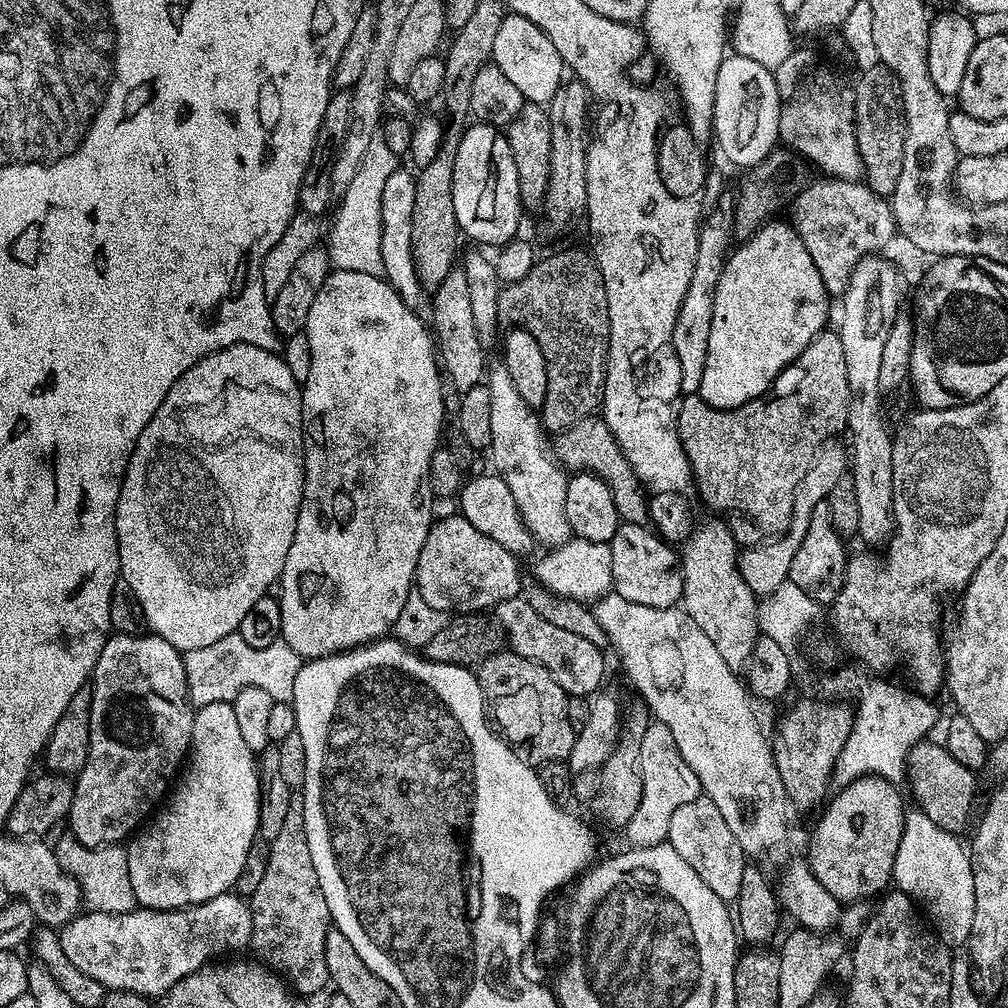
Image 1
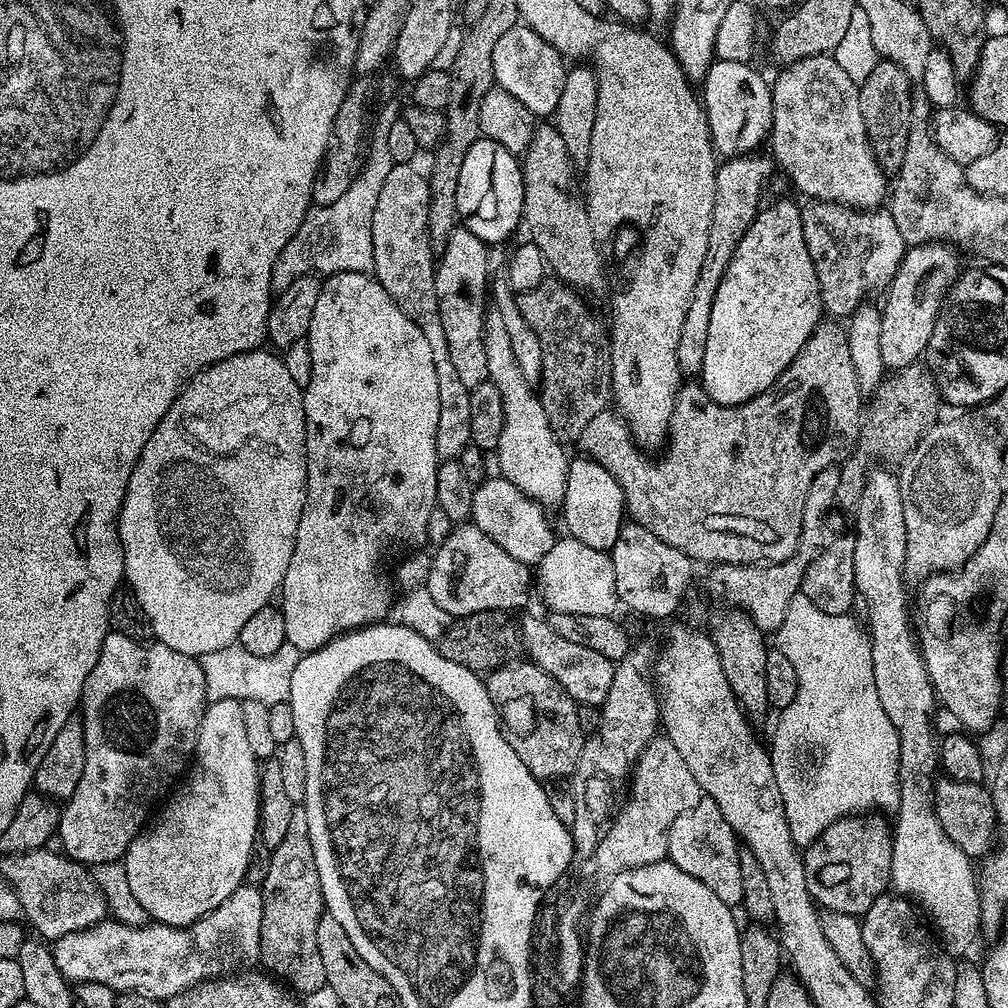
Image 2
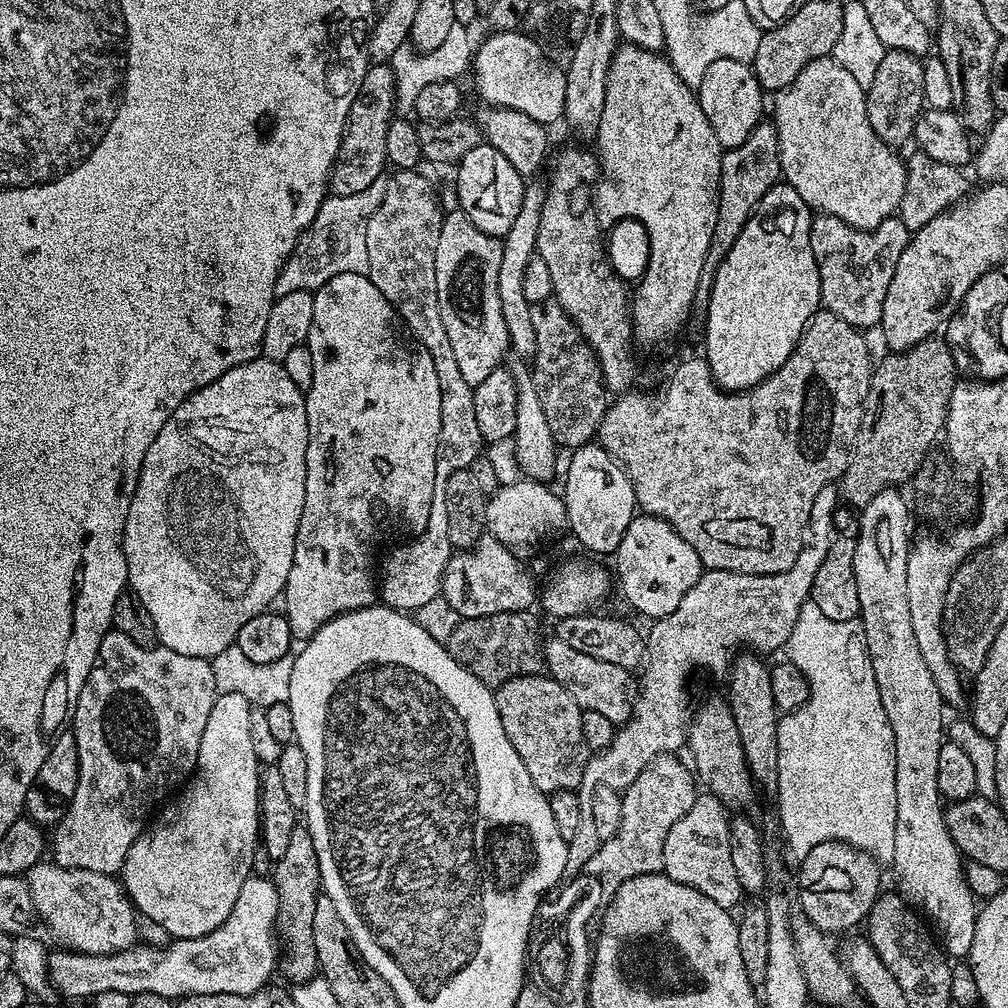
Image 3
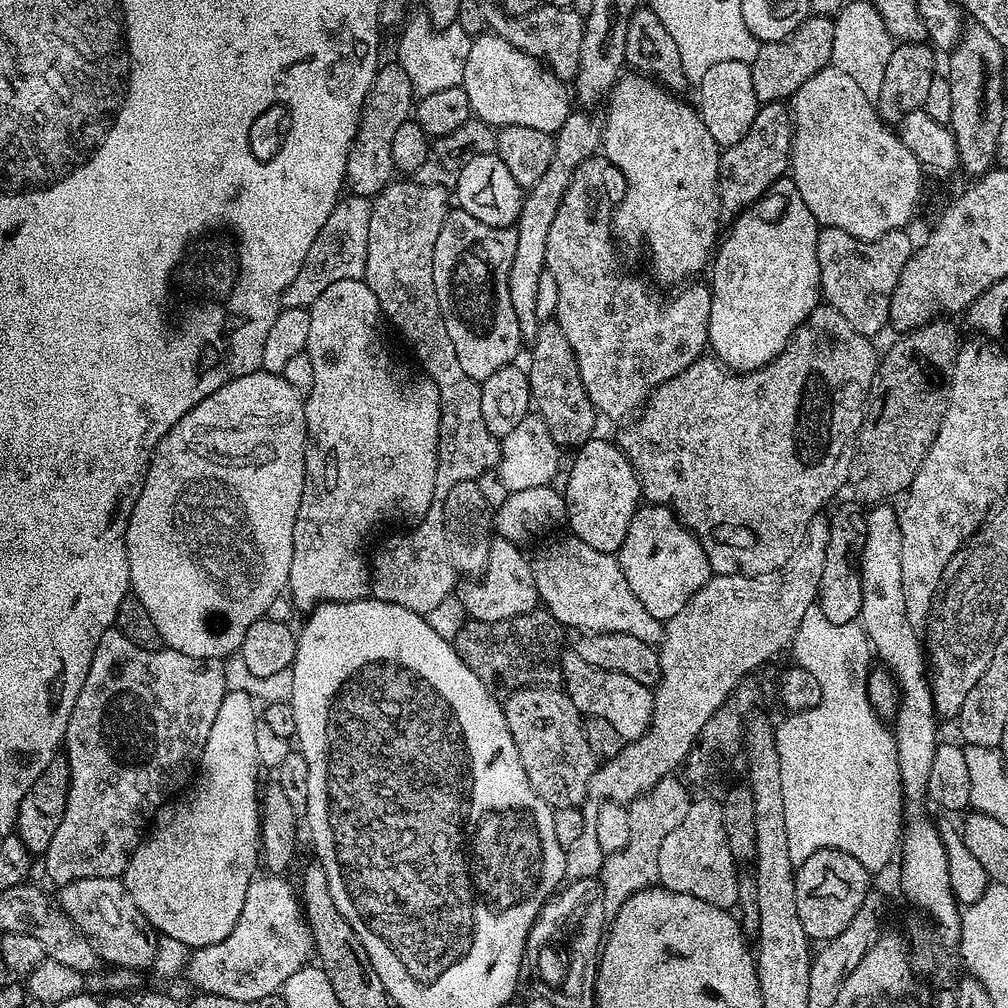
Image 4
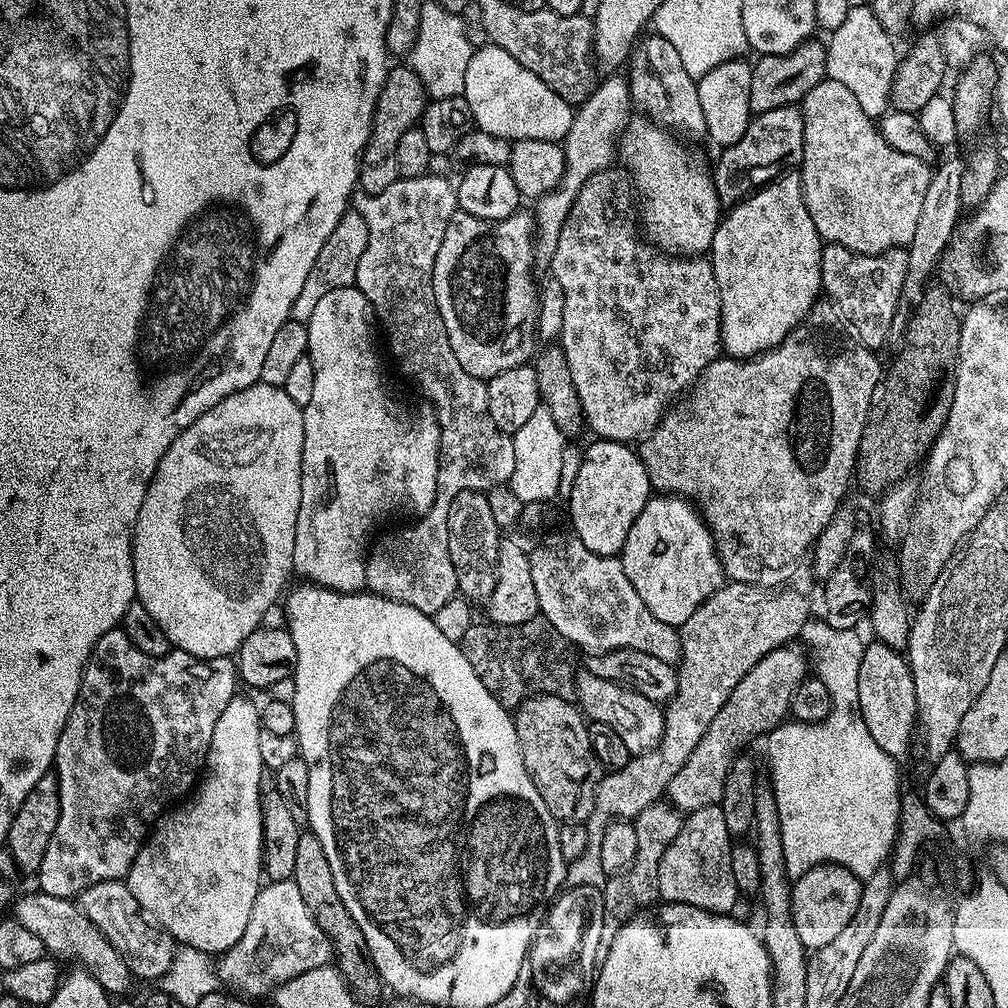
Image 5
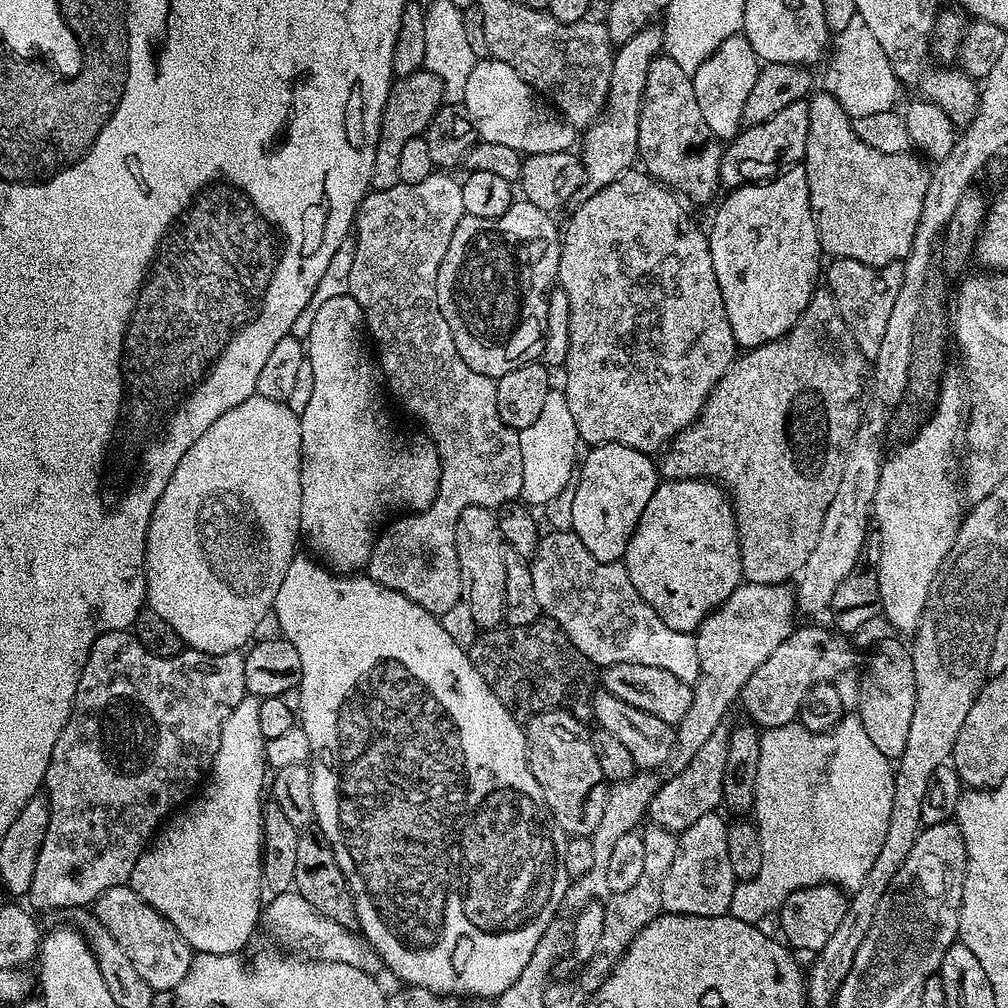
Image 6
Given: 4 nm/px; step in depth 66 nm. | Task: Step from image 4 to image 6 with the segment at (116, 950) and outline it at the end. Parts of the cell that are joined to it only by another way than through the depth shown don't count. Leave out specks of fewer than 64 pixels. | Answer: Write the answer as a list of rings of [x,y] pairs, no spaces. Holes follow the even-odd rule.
[[[131,886],[111,888],[103,892],[96,899],[94,911],[98,922],[102,922],[102,926],[106,926],[110,934],[114,934],[118,946],[126,950],[130,962],[134,962],[138,974],[142,974],[153,993],[175,990],[178,982],[182,982],[182,978],[188,973],[194,953],[186,938],[182,938],[182,934],[174,930],[169,920],[159,916]]]

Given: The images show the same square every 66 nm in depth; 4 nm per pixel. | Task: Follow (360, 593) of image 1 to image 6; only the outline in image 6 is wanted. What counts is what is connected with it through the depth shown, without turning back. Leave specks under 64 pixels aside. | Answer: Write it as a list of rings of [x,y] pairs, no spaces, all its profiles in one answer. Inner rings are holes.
[[[350,295],[335,296],[326,302],[315,305],[316,313],[314,318],[307,325],[308,338],[306,336],[306,363],[310,370],[314,370],[314,391],[310,397],[310,403],[306,410],[299,413],[300,429],[302,430],[302,462],[300,463],[300,473],[302,474],[302,518],[300,519],[300,531],[303,543],[308,543],[307,551],[315,554],[329,569],[340,574],[356,574],[367,565],[372,547],[376,545],[378,533],[393,518],[401,514],[411,514],[414,512],[425,512],[432,505],[434,498],[440,495],[440,455],[432,439],[423,431],[399,432],[396,424],[392,421],[392,416],[388,413],[388,404],[384,401],[386,397],[385,389],[382,387],[382,376],[378,371],[378,360],[368,349],[370,337],[366,331],[364,323],[364,311],[362,306]]]

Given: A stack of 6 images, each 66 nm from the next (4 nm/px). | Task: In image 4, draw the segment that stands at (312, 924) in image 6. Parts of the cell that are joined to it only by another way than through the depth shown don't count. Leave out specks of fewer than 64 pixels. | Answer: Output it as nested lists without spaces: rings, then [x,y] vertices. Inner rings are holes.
[[[260,874],[250,882],[250,890],[246,890],[246,902],[242,902],[242,914],[238,914],[238,922],[234,922],[234,930],[226,934],[222,942],[214,942],[214,946],[197,948],[189,955],[186,965],[186,977],[201,993],[209,992],[215,996],[234,998],[238,1002],[254,1002],[267,996],[277,995],[284,983],[300,968],[313,959],[314,945],[312,930],[304,919],[301,901],[297,893],[284,881],[280,874]]]

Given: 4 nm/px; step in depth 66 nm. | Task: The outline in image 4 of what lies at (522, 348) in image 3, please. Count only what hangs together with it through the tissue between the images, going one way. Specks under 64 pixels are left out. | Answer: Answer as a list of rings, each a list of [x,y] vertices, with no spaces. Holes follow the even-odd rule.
[[[569,111],[566,122],[554,133],[556,145],[554,158],[550,158],[550,166],[546,166],[546,174],[534,182],[534,186],[523,193],[520,202],[520,217],[515,222],[518,246],[514,246],[514,262],[510,262],[510,302],[514,302],[514,314],[518,314],[518,330],[525,341],[532,342],[536,338],[538,321],[536,318],[536,294],[538,278],[546,271],[546,238],[550,235],[550,222],[554,222],[554,214],[558,214],[558,206],[564,197],[566,186],[570,186],[570,178],[574,170],[591,156],[597,155],[602,144],[602,128],[587,116],[587,111]]]

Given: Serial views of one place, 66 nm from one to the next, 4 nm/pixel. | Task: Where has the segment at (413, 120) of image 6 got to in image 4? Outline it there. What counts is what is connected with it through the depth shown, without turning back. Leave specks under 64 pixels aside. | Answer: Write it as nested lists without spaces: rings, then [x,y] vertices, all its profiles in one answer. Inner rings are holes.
[[[397,62],[381,63],[376,70],[376,77],[364,99],[360,111],[360,125],[356,131],[354,142],[350,146],[350,154],[346,158],[346,188],[351,195],[375,198],[380,195],[387,184],[393,183],[396,167],[393,157],[393,139],[402,126],[402,122],[410,119],[414,112],[414,95],[410,78]]]

